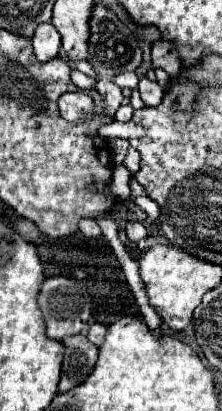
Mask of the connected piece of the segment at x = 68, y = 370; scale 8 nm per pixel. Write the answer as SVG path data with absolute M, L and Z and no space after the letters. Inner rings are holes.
M78 333L70 339L62 339L66 353L62 363L62 379L60 379L60 393L66 393L78 385L82 385L88 375L94 371L98 361L98 347L88 341L86 335Z

